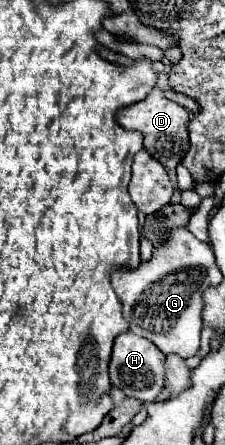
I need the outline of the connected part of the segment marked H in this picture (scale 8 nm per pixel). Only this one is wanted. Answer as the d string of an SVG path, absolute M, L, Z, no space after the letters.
M131 331L121 333L113 345L113 355L111 355L111 365L109 365L111 383L129 397L135 397L143 403L153 401L163 389L163 377L165 377L163 359L165 355L149 339L137 337Z

